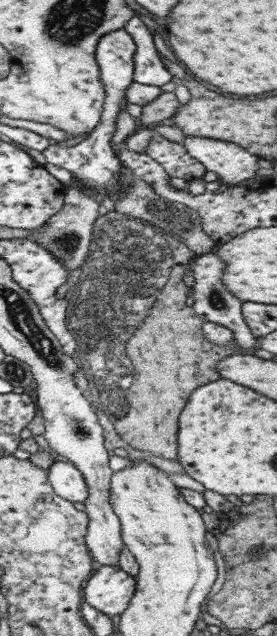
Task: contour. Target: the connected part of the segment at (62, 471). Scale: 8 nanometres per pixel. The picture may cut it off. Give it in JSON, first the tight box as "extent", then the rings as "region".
{"extent":[48,459,91,503],"region":[[[57,459],[49,468],[48,477],[52,481],[54,491],[67,500],[85,503],[91,494],[84,473],[77,465],[67,460]]]}

